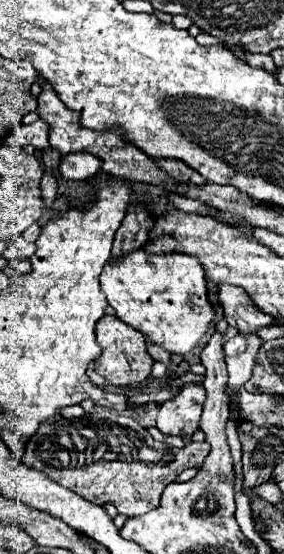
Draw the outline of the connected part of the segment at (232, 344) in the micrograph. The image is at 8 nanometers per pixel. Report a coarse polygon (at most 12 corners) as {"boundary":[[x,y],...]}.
{"boundary":[[238,333],[224,343],[226,355],[246,351],[246,339]]}

